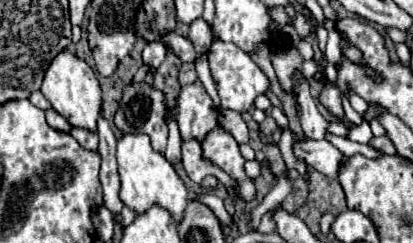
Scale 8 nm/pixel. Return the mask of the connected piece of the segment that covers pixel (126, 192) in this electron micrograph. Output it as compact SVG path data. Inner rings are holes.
M123 135L117 143L117 163L119 163L119 175L121 175L121 201L135 213L149 211L153 205L159 205L171 213L175 223L179 223L185 215L189 197L187 187L183 185L177 171L171 167L171 163L165 159L163 153L153 151L151 141L147 135Z

